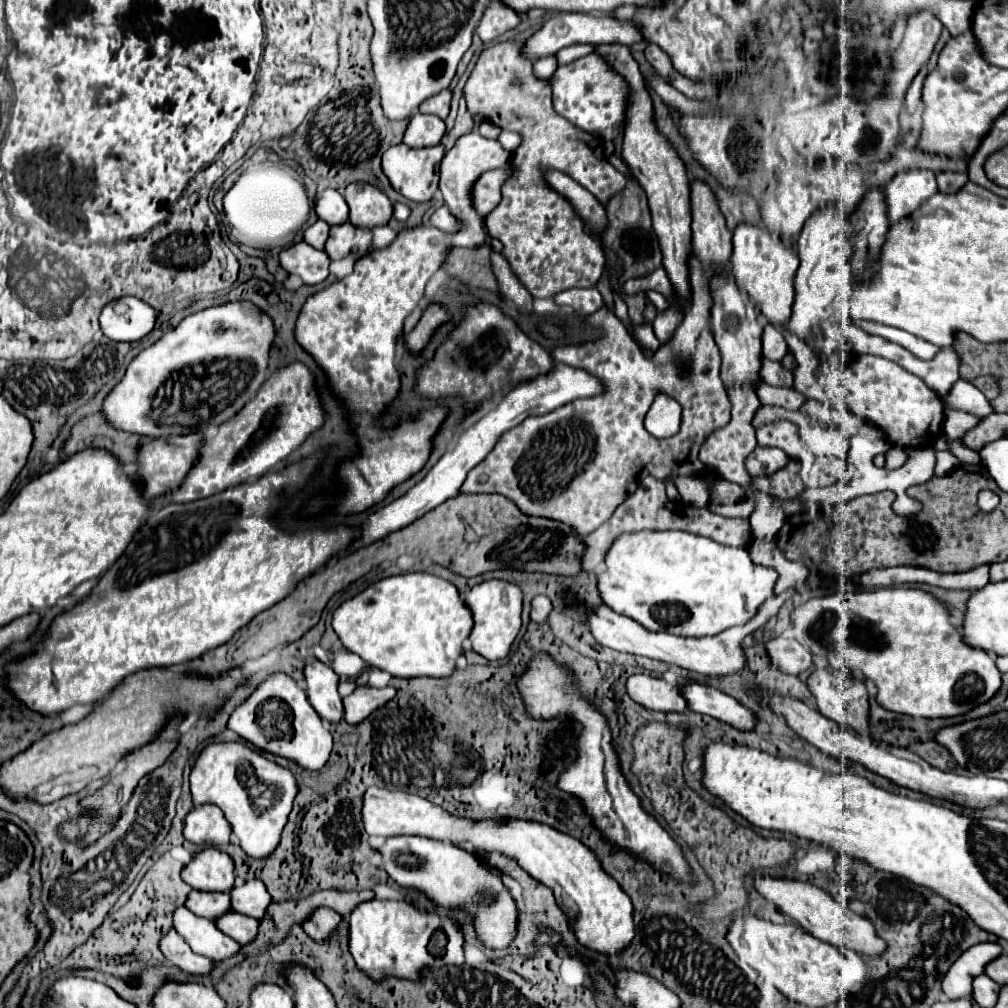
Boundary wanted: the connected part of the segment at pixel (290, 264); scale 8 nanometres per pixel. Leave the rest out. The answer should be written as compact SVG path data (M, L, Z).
M299 241L279 253L281 267L287 273L295 273L305 285L317 285L329 275L329 257L325 251L317 251L305 241Z

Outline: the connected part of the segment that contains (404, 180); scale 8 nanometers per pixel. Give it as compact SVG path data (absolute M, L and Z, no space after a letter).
M395 145L391 149L385 151L385 157L383 157L383 171L385 175L389 177L393 189L397 193L401 193L405 199L409 201L417 201L417 203L423 203L423 201L429 201L437 187L439 187L439 163L445 155L445 149L443 145L435 145L435 147L423 147L423 149L413 149L413 147L407 147L407 145Z

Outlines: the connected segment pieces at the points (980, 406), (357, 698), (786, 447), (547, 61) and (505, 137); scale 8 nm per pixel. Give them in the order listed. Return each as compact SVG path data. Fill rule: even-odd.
M959 379L953 385L953 389L947 395L945 403L949 407L953 407L953 409L961 409L961 411L967 411L967 413L975 413L979 417L987 417L987 415L993 413L993 407L989 403L985 403L983 393L977 387L973 387L969 381L965 381L965 379Z
M361 685L349 697L343 699L345 721L351 723L351 725L357 725L365 717L369 717L375 709L379 709L387 701L391 701L393 697L395 697L395 689L391 685L389 687L383 687L383 689Z
M787 419L771 421L755 429L757 442L763 447L779 447L787 453L789 459L797 459L801 451L799 427Z
M555 55L543 57L543 59L535 61L535 73L537 73L537 77L547 77L547 75L551 77L555 73L555 69L557 69L557 57Z
M505 131L501 132L501 137L499 137L499 143L503 145L503 149L507 149L509 153L513 153L521 143L521 137L514 132Z

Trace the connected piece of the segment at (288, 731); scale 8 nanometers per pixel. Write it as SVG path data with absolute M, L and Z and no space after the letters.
M285 673L269 675L239 707L235 707L227 727L259 749L295 761L311 771L321 769L331 753L331 733L327 725L323 725L321 717L309 705L305 691Z

